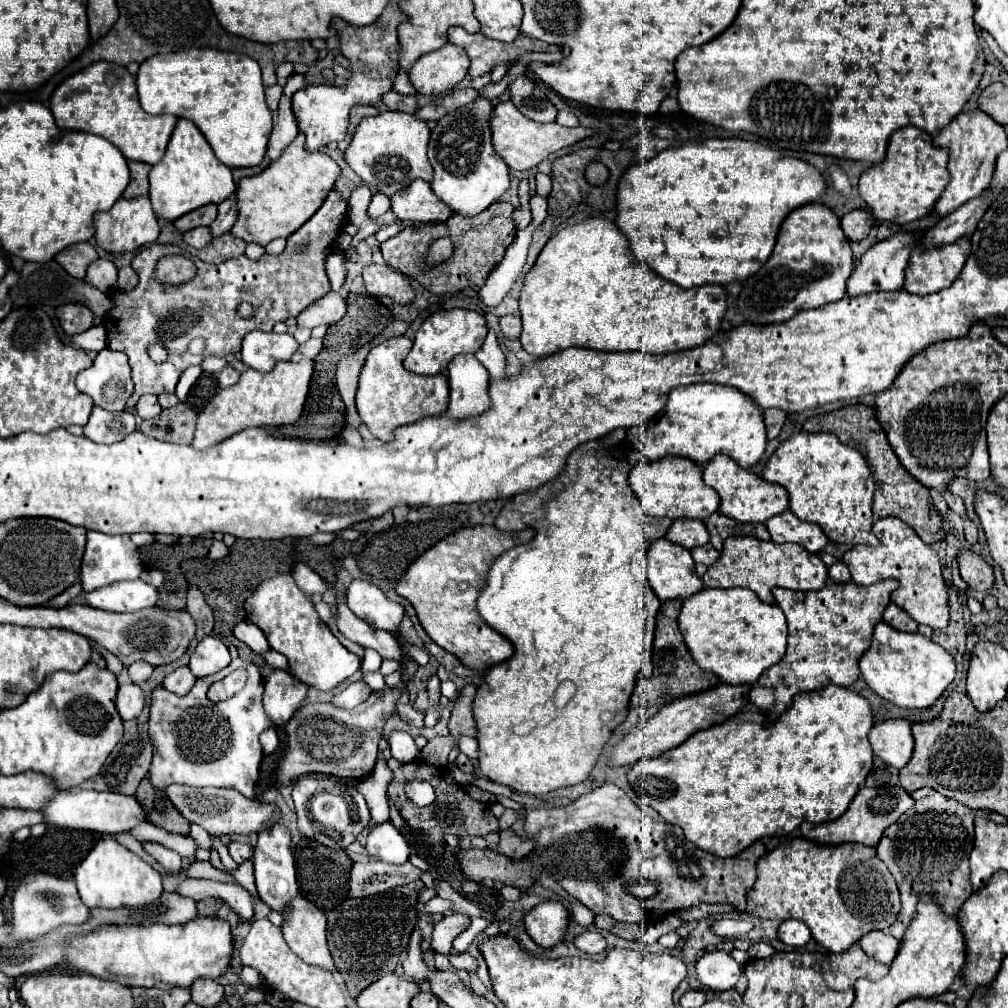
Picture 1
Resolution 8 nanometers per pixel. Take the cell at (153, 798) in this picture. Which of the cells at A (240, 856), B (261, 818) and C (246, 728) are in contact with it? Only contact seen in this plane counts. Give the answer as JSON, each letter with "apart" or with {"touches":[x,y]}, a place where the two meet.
{"A":"apart","B":{"touches":[175,807]},"C":{"touches":[152,784]}}

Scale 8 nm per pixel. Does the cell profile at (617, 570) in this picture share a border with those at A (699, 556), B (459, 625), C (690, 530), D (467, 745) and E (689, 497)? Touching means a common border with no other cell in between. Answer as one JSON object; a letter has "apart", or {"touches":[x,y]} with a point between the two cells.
{"A":"apart","B":{"touches":[484,582]},"C":{"touches":[668,528]},"D":{"touches":[478,749]},"E":{"touches":[639,499]}}

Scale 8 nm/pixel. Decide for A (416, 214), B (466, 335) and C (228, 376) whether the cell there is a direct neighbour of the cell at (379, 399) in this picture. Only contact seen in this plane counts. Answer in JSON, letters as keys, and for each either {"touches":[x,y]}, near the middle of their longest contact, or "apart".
{"A":"apart","B":{"touches":[413,371]},"C":"apart"}

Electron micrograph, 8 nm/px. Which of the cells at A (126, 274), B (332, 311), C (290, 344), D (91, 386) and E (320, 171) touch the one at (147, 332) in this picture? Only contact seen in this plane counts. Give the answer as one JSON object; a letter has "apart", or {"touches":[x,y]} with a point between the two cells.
{"A":{"touches":[135,283]},"B":{"touches":[314,301]},"C":{"touches":[248,333]},"D":{"touches":[130,371]},"E":{"touches":[312,214]}}

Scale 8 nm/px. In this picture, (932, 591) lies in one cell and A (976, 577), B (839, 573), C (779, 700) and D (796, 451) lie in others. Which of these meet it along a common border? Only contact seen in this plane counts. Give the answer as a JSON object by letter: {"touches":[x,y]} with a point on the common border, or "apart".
{"A":"apart","B":{"touches":[847,568]},"C":{"touches":[877,583]},"D":{"touches":[875,536]}}

